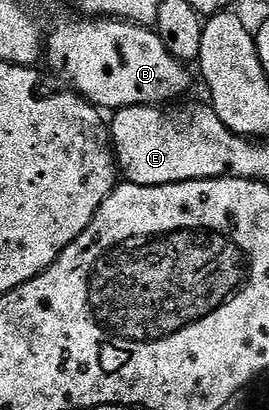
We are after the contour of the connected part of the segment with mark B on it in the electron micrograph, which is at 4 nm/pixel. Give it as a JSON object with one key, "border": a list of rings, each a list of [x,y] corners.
{"border":[[[79,18],[83,20],[63,20],[45,36],[45,63],[64,80],[70,91],[80,95],[100,110],[118,110],[129,106],[153,104],[167,106],[178,96],[183,96],[191,88],[188,65],[179,60],[165,46],[158,31],[142,24],[132,24],[129,20],[114,18]]]}

